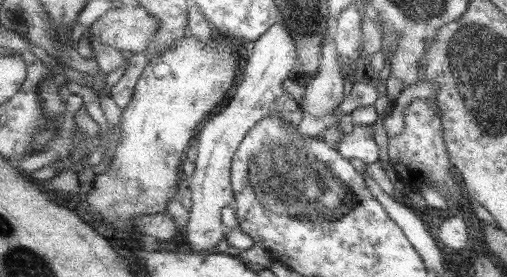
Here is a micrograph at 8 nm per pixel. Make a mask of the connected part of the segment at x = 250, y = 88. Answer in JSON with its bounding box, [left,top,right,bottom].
[186,20,305,253]

